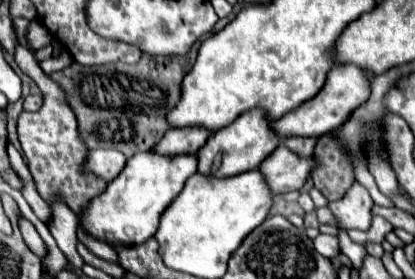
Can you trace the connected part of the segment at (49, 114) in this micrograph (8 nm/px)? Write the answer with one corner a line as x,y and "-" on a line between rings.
22,45
16,47
16,63
26,75
30,75
38,83
38,87
44,93
44,105
40,107
40,111
23,110
17,120
17,134
22,143
22,151
24,151
28,167
30,167
30,173
36,179
38,193
46,201
52,201
56,195
60,195
76,213
80,213
92,197
96,197
104,191
106,181
102,181
90,173
80,173
80,165
84,163
88,151
86,151
86,145
82,143
82,139
78,137
76,117
74,117
72,109
64,103
64,93
58,87
58,83
54,83
38,67
34,53

